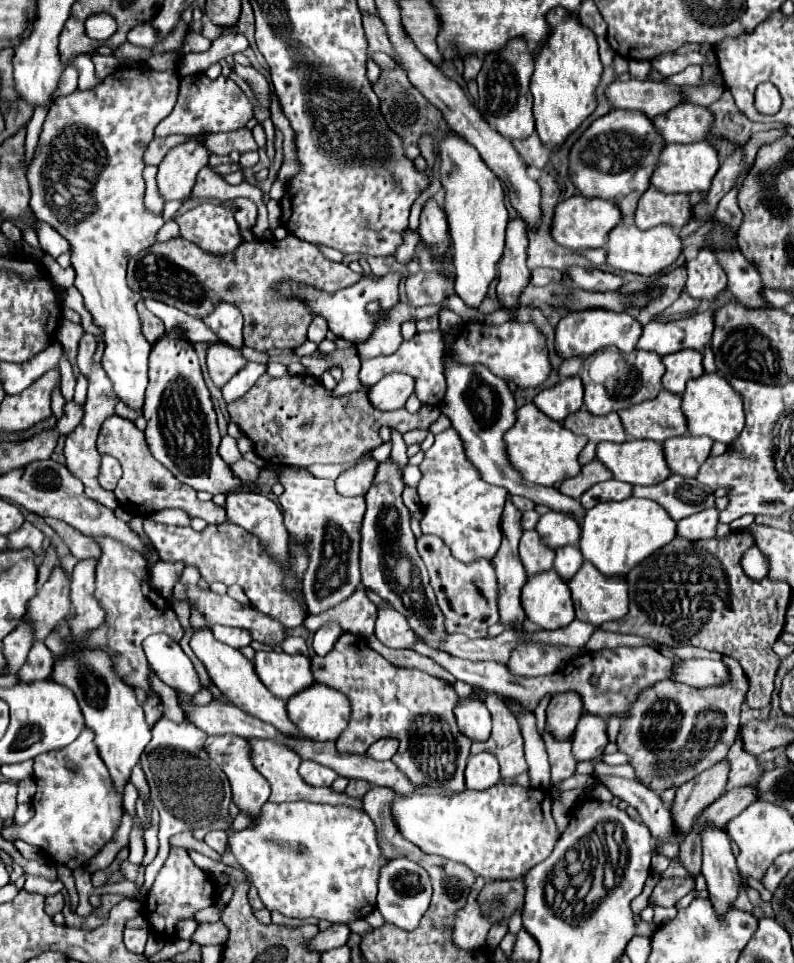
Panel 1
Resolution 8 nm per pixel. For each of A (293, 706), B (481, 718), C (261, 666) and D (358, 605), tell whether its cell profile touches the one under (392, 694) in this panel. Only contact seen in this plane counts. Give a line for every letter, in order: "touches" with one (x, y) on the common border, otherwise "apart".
A: touches (346, 697)
B: touches (457, 725)
C: touches (311, 671)
D: touches (357, 633)

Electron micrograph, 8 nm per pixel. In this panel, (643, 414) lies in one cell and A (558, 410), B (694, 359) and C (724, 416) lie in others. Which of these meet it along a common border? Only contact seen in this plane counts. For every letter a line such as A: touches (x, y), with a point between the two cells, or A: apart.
A: apart
B: touches (671, 391)
C: touches (683, 414)

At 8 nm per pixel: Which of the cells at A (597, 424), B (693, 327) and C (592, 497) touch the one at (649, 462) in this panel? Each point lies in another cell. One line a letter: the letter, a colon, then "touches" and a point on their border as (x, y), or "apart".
A: touches (606, 441)
B: apart
C: touches (622, 481)

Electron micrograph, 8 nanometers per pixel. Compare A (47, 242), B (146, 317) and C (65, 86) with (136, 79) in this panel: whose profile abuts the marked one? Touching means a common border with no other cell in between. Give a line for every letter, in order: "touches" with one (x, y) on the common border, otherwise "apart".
A: touches (58, 233)
B: touches (140, 323)
C: touches (68, 94)

